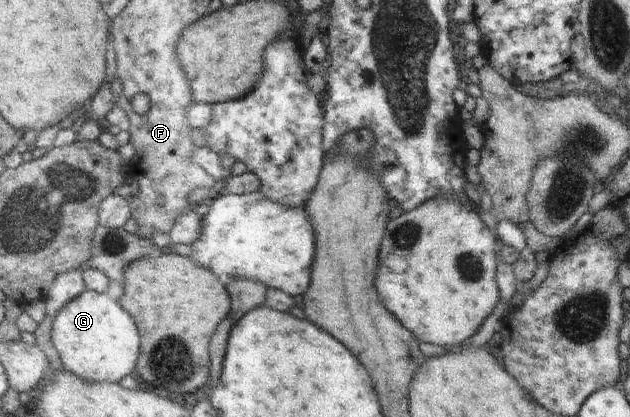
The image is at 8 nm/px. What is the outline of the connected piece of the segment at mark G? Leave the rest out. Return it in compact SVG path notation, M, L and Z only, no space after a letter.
M86 290L76 299L70 300L56 318L53 318L51 329L52 345L60 355L60 362L64 370L74 372L74 376L80 376L82 380L88 380L90 384L96 382L119 383L121 378L130 375L132 368L138 360L140 350L140 336L136 321L122 308L120 302L114 302L108 298L108 294L99 293L93 290Z

